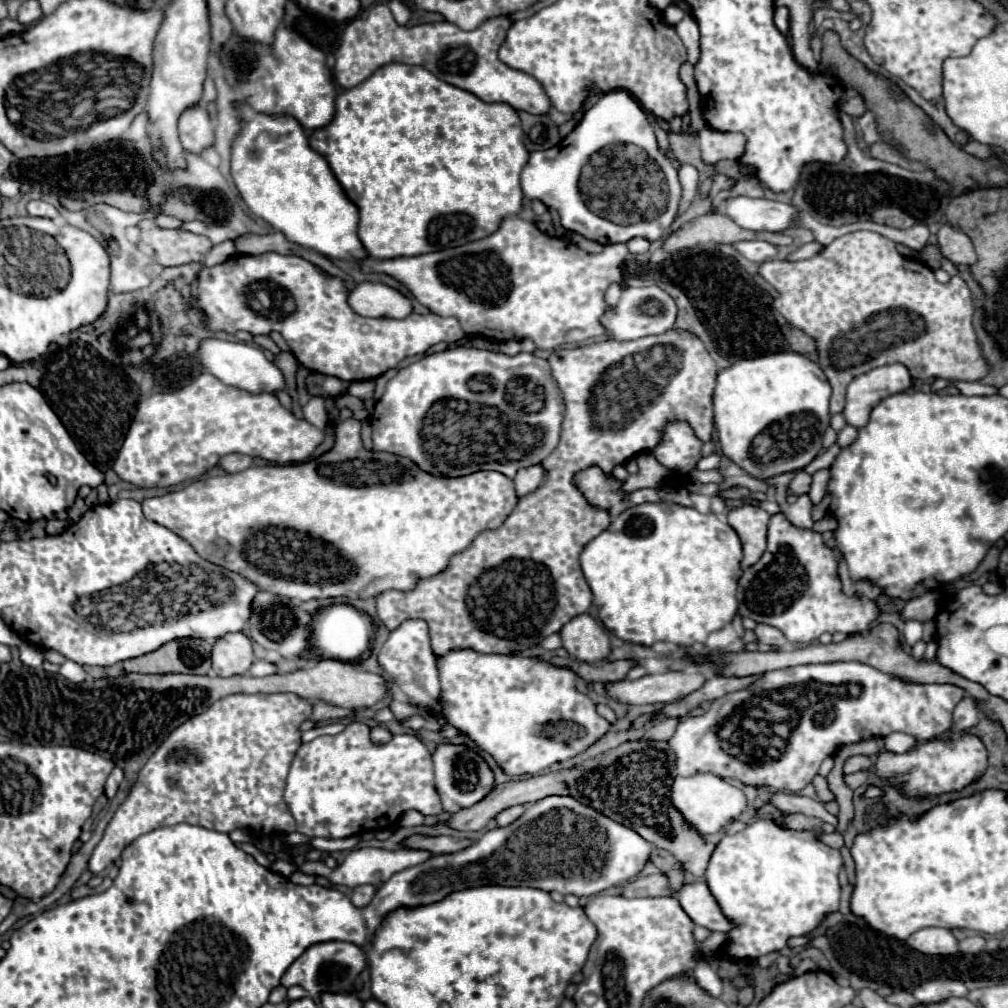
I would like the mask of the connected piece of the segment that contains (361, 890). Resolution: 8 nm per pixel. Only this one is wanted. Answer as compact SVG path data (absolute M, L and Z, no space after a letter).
M365 884L365 886L355 886L355 888L349 892L349 898L351 898L351 902L353 902L355 906L363 908L363 906L367 906L367 904L371 902L373 894L375 894L375 886Z

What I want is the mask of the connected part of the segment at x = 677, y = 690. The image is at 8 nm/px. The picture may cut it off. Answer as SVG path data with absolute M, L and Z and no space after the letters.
M667 672L667 674L649 674L639 680L617 680L607 682L607 696L619 704L671 704L685 698L687 694L701 688L705 682L703 674L687 672Z

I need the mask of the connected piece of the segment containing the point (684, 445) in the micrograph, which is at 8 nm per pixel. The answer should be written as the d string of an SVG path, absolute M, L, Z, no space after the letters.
M669 422L665 426L659 446L653 450L655 458L667 466L675 468L681 474L695 468L701 458L701 440L685 422Z

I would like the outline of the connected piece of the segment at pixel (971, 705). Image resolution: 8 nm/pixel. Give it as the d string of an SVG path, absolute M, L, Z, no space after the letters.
M965 696L953 710L953 732L967 732L977 724L977 720L979 720L979 710L975 702L969 696Z

